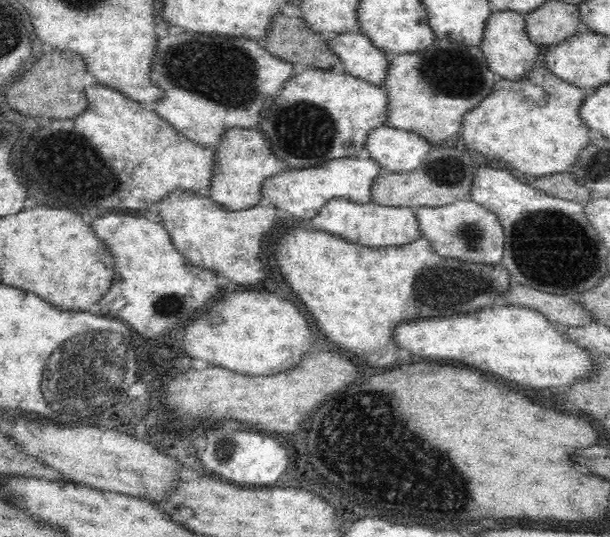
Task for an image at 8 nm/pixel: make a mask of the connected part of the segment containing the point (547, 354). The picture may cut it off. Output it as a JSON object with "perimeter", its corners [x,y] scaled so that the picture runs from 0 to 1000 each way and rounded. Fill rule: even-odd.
{"perimeter":[[[810,566],[730,592],[661,596],[644,615],[654,648],[687,663],[752,670],[861,723],[933,719],[974,689],[974,670],[956,646],[933,635],[923,615],[900,601],[890,585],[864,572]]]}

